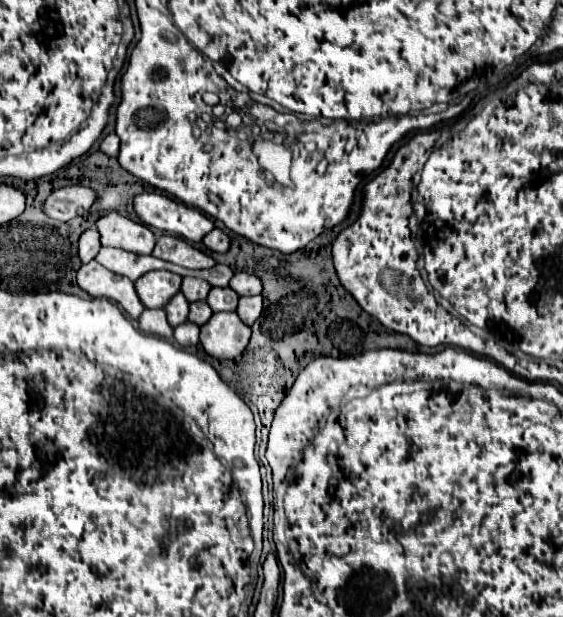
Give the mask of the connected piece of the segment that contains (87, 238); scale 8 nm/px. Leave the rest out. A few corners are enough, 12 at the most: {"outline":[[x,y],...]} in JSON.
{"outline":[[86,229],[78,239],[78,257],[92,261],[100,249],[98,231]]}

